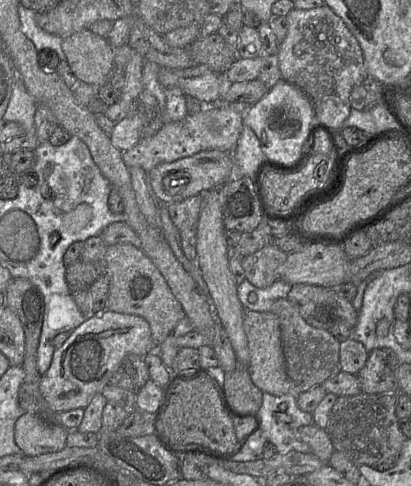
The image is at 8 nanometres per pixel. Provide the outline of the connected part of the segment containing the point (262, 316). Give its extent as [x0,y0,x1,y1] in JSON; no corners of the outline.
[243,307,290,396]

